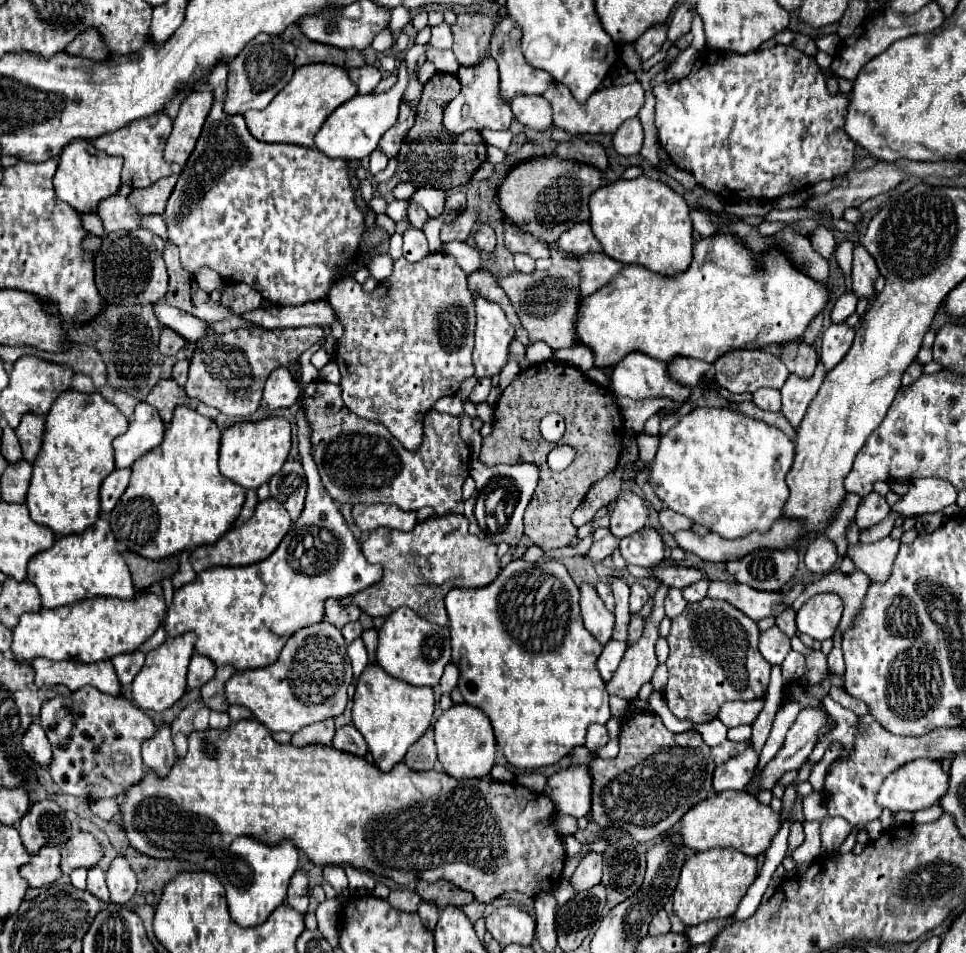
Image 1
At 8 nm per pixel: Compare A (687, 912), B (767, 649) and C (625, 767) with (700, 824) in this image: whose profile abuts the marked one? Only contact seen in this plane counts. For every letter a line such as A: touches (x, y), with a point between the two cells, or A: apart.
A: touches (728, 847)
B: apart
C: touches (692, 806)

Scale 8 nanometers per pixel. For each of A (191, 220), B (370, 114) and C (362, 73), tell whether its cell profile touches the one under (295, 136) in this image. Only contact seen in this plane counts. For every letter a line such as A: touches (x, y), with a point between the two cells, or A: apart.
A: touches (272, 142)
B: touches (328, 116)
C: touches (352, 81)

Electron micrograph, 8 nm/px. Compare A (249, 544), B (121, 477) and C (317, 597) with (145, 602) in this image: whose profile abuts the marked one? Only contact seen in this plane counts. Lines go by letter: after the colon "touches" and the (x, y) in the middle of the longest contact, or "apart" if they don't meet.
A: apart
B: apart
C: touches (164, 616)

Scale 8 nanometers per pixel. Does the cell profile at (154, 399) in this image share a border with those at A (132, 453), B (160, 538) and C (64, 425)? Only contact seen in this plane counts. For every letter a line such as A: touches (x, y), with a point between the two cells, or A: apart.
A: touches (156, 411)
B: touches (173, 411)
C: apart

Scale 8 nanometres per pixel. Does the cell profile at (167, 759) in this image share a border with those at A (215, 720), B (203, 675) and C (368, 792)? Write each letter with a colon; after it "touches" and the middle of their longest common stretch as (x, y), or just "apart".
A: apart
B: apart
C: touches (166, 774)

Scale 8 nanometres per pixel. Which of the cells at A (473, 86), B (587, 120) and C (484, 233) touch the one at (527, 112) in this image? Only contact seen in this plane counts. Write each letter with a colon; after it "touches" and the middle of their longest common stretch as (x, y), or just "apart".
A: touches (512, 112)
B: touches (551, 108)
C: apart

